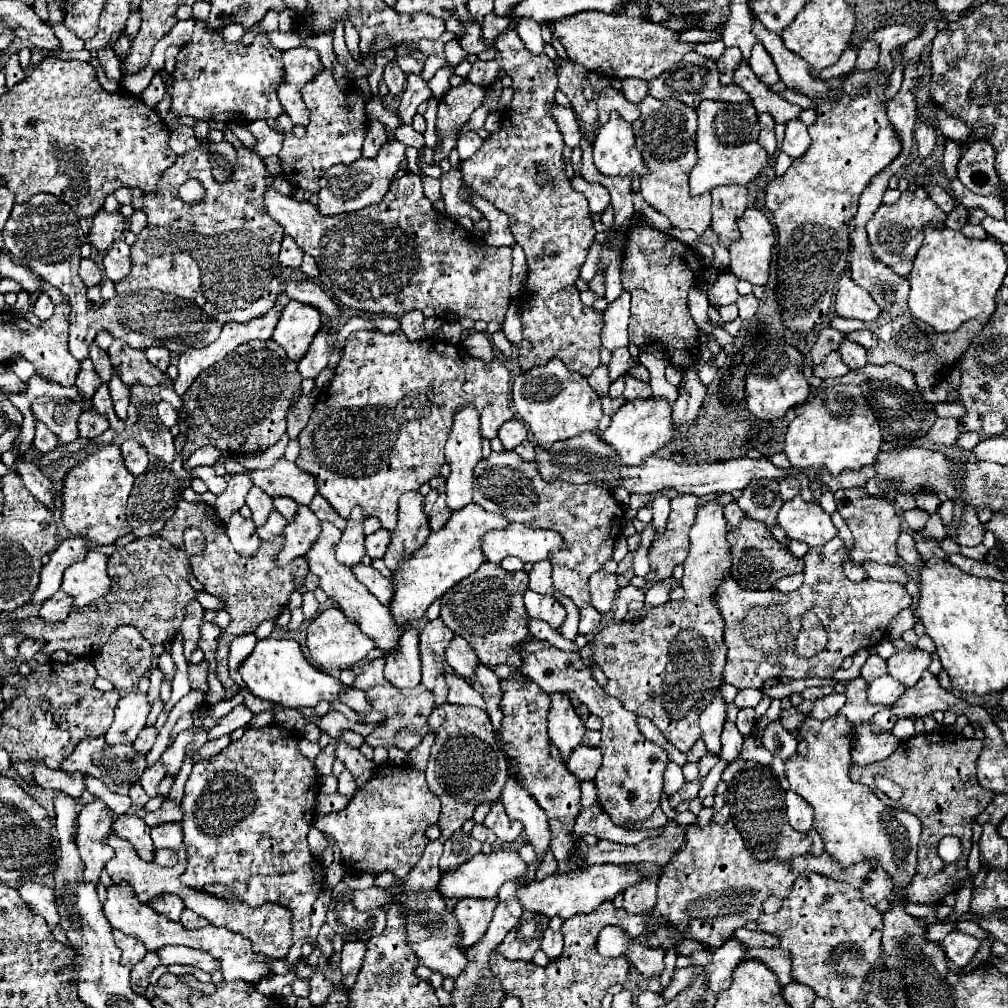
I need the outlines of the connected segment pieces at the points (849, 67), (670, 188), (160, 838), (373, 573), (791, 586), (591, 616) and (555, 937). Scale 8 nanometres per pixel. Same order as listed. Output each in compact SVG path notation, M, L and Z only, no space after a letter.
M849 45L849 47L843 51L843 55L839 57L839 61L837 61L835 65L831 65L831 67L827 67L825 71L819 73L819 79L827 81L827 79L831 79L833 75L843 75L843 73L853 71L853 67L855 67L855 59L857 59L857 51Z
M647 95L639 103L639 119L633 123L635 143L637 149L643 153L643 159L649 167L649 175L641 177L641 195L645 201L663 213L673 227L679 229L693 229L697 235L703 235L703 231L711 223L711 195L689 195L687 177L693 165L697 163L695 153L695 133L697 133L697 113L691 107L685 107L683 103L675 99L653 99Z
M165 823L151 829L151 839L157 849L171 849L177 851L183 843L181 825L179 823Z
M363 563L353 567L353 573L357 575L357 579L383 603L389 605L393 601L395 589L393 589L393 579L391 577L383 577L377 569L373 567L365 567Z
M797 573L797 575L791 575L791 577L785 577L785 579L779 579L777 581L777 589L779 591L795 591L803 585L803 573Z
M585 607L585 609L581 609L581 621L579 621L579 633L593 633L595 629L597 629L597 625L599 625L599 621L601 621L601 615L597 613L597 609L595 607Z
M547 929L541 941L541 949L549 959L559 959L561 951L563 951L563 935L561 931L551 931Z

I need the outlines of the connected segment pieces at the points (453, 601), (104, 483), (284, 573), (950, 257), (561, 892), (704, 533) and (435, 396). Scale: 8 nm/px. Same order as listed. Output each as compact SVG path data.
M483 563L473 575L461 579L441 597L441 619L453 629L455 635L463 637L477 653L485 667L515 665L521 667L521 645L531 639L529 615L525 611L523 593L527 589L527 573L509 573L495 563Z
M107 445L105 449L87 455L79 465L71 467L63 479L61 519L65 529L97 545L109 545L115 539L127 535L131 527L125 517L125 507L133 481L135 479L125 467L121 449L117 445Z
M181 501L173 513L171 519L167 519L165 527L159 531L159 535L163 539L167 539L171 545L181 547L183 545L183 531L187 527L197 527L203 531L205 535L205 551L201 555L195 555L191 559L191 569L193 575L197 577L199 583L205 585L205 591L211 595L217 595L225 601L225 609L231 615L231 623L227 629L221 629L219 635L219 647L217 647L217 675L227 691L225 699L231 699L237 691L237 685L231 681L229 673L227 673L227 655L229 655L229 645L235 637L245 635L245 633L253 633L257 629L257 625L265 619L275 619L287 605L289 593L293 589L297 589L305 575L309 573L307 567L307 559L299 557L293 563L285 565L285 567L275 567L275 555L277 551L283 547L283 537L277 537L275 541L261 541L261 547L257 551L257 555L253 557L243 557L239 555L229 537L227 537L227 529L225 523L221 523L213 511L211 505L205 503L189 503L189 501Z
M925 227L923 233L925 239L909 275L911 315L929 323L937 333L953 333L973 317L993 315L995 295L1007 273L1007 257L1001 245L993 239L967 239L951 229L935 231Z
M593 865L593 867L585 867L581 871L573 871L569 875L553 873L541 881L535 879L529 885L517 889L517 901L527 911L541 913L545 917L559 915L561 919L569 919L577 913L593 911L599 903L613 899L617 893L623 893L629 885L635 885L639 881L639 877L641 877L639 867L635 871L625 871L619 865Z
M719 499L699 505L689 539L689 555L683 563L685 597L649 609L639 621L609 623L593 639L597 645L593 661L609 679L605 691L619 699L625 709L651 719L681 753L687 753L701 737L699 715L721 685L727 655L723 643L725 621L715 605L717 589L731 569L727 521Z
M355 331L349 335L347 345L345 345L345 355L339 363L339 367L335 369L335 379L319 393L319 401L313 407L313 415L309 417L309 423L305 427L305 431L301 431L299 435L299 445L301 445L301 453L297 457L297 467L301 467L305 473L311 473L317 481L317 493L321 497L325 497L331 507L341 515L341 517L349 517L351 509L355 505L361 505L363 515L365 517L379 517L381 525L389 531L393 531L393 527L397 525L397 503L399 497L409 493L409 491L419 491L419 487L423 483L429 483L431 477L437 477L441 467L447 463L445 459L445 443L449 437L449 431L453 427L453 411L457 411L457 407L465 407L465 403L473 403L473 407L477 407L477 411L481 413L481 437L485 439L493 439L497 437L497 431L503 423L511 421L515 417L513 409L511 409L511 401L509 401L509 369L503 365L503 359L499 355L495 355L491 359L491 365L487 365L485 361L467 355L461 345L451 345L447 341L441 339L425 339L425 341L417 341L411 343L403 331L395 331L395 333L379 333L379 331Z

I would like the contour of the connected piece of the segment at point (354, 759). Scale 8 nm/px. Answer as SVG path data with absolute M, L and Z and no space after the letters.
M339 739L339 745L337 745L337 751L335 751L337 759L341 759L345 763L345 767L351 771L351 775L355 777L355 783L357 783L357 791L359 793L365 783L369 783L369 779L373 779L373 769L375 769L375 763L365 759L363 753L359 749L353 749L349 747L345 741Z

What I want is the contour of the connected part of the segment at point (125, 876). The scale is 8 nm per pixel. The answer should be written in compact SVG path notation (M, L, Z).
M109 835L109 845L115 855L107 863L107 873L115 883L117 879L131 883L141 903L149 903L157 895L165 895L169 883L179 883L179 873L175 867L159 867L157 863L139 859L129 841Z

